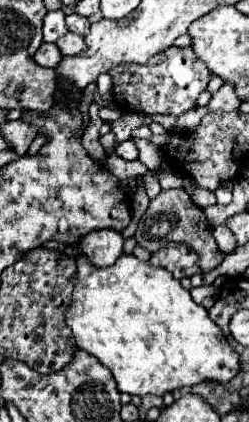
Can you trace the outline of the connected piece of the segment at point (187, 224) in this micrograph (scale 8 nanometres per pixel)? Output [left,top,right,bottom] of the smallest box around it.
[136,188,224,272]

